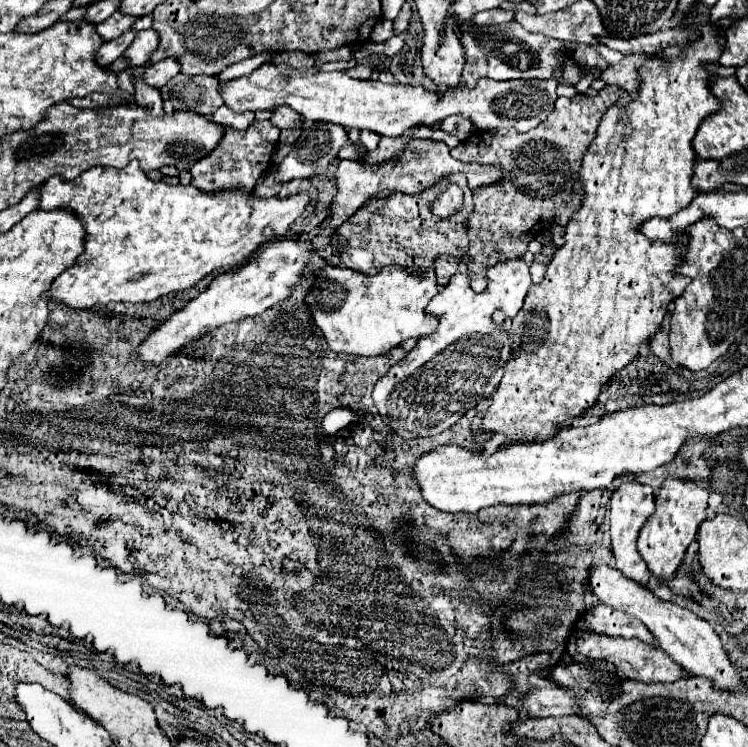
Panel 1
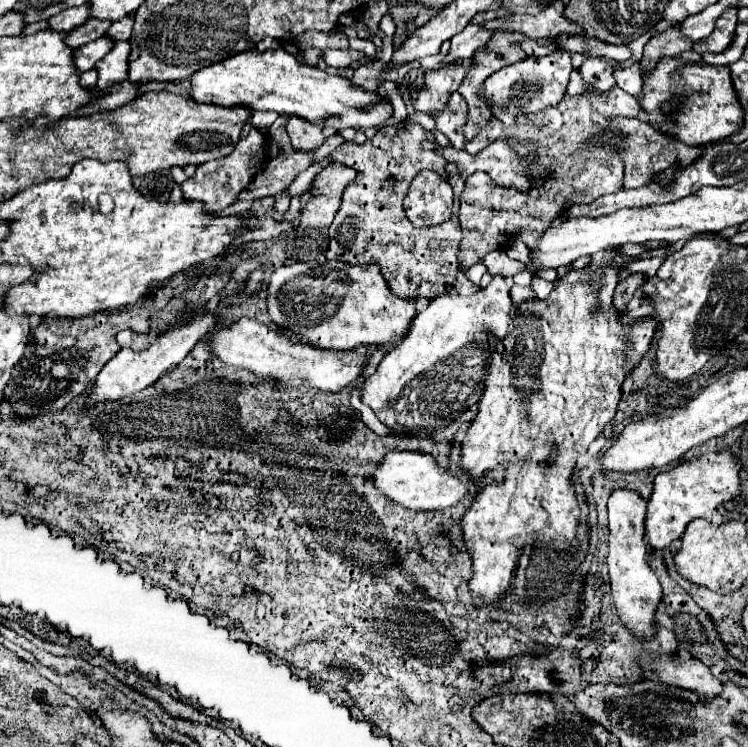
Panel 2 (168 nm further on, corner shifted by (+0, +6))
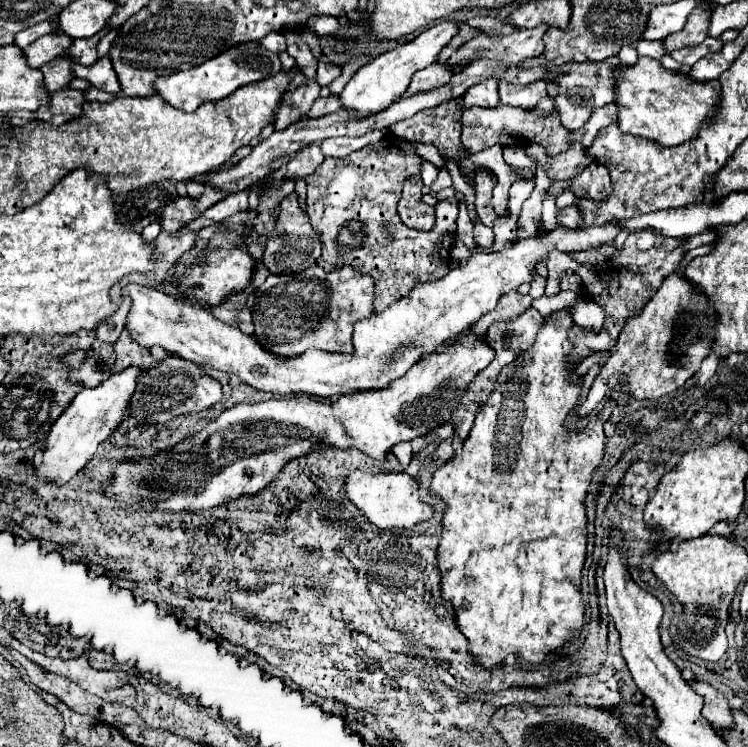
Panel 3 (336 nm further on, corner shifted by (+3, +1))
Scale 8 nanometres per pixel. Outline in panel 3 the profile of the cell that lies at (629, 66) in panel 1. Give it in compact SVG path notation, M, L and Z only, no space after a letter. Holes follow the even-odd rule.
M712 5L710 7L696 7L692 11L692 15L688 15L688 21L684 25L682 31L678 31L676 35L670 35L666 39L666 49L668 53L674 49L682 49L682 47L690 47L690 45L700 45L706 37L708 37L708 29L710 29L710 17L712 17Z

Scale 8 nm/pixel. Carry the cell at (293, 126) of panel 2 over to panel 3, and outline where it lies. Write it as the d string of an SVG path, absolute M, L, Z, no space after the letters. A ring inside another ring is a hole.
M308 145L304 149L300 149L286 165L286 179L288 181L298 181L298 179L308 179L316 167L320 167L320 163L324 161L324 155L320 151L320 147L316 145Z

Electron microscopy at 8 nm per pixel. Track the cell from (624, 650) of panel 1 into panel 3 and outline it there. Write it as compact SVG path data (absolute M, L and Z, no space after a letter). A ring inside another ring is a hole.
M696 681L696 685L692 685L692 689L704 699L702 715L710 721L710 725L716 731L732 729L732 711L728 707L728 699L720 691L716 691L714 687L710 687L708 683L702 683L702 681Z

